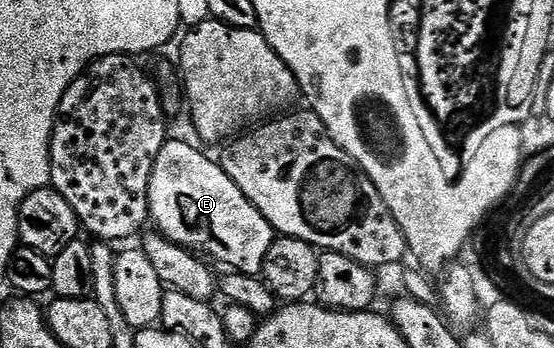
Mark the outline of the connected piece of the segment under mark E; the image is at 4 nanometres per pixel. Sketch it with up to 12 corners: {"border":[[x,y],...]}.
{"border":[[170,138],[149,214],[180,247],[260,276],[275,238],[216,158]]}

